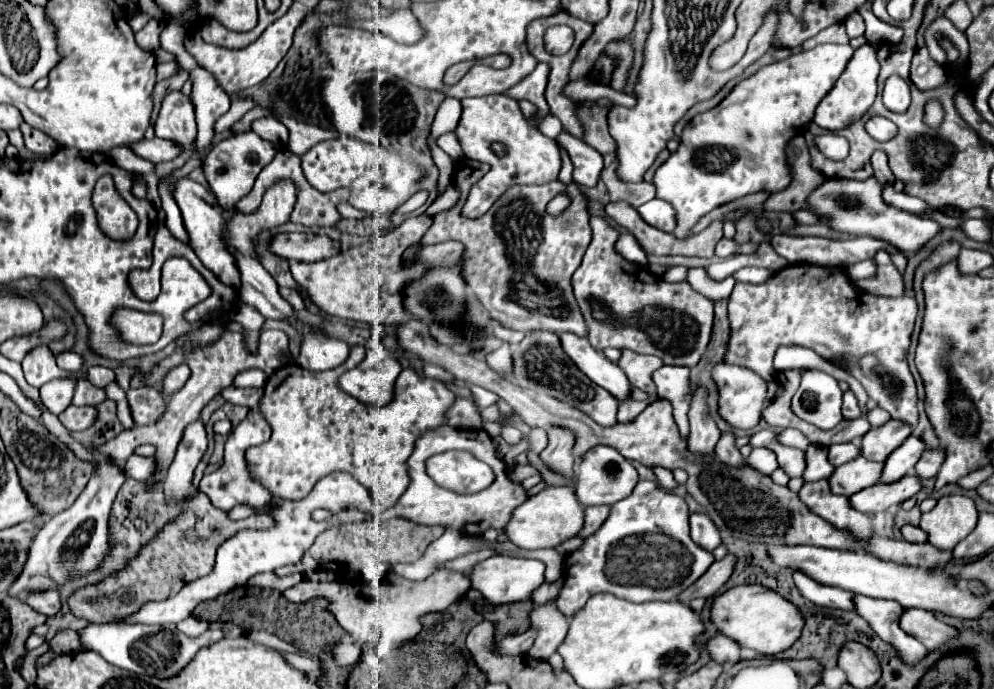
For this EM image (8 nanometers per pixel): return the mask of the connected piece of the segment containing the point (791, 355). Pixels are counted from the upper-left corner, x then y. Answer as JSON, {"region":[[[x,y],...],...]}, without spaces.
{"region":[[[782,346],[776,350],[774,356],[774,370],[786,370],[786,368],[816,368],[830,372],[836,380],[844,380],[848,374],[842,370],[836,370],[832,364],[828,364],[822,356],[812,352],[810,348],[802,346]]]}

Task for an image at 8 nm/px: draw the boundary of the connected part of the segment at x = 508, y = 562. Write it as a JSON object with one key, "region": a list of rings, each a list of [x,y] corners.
{"region":[[[492,556],[488,560],[478,562],[470,570],[468,580],[470,580],[470,586],[484,596],[486,602],[498,606],[508,602],[529,600],[532,590],[544,582],[544,568],[546,566],[540,560],[518,558],[518,556]]]}

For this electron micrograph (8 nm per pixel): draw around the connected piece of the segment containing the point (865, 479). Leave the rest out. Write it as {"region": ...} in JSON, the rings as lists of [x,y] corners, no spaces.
{"region":[[[858,456],[852,462],[846,462],[842,466],[838,466],[832,476],[828,478],[830,490],[834,494],[844,494],[850,496],[862,488],[868,488],[872,484],[878,482],[882,464],[880,462],[870,462],[862,456]]]}

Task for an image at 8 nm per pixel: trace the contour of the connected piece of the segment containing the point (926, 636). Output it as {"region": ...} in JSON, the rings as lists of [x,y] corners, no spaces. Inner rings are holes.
{"region":[[[904,610],[900,626],[910,636],[920,640],[928,650],[938,650],[940,644],[946,644],[958,636],[956,628],[936,620],[932,612],[926,610]]]}

